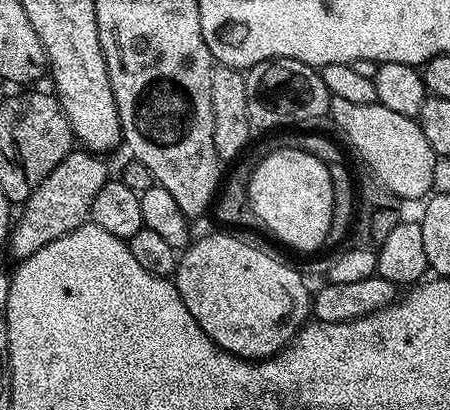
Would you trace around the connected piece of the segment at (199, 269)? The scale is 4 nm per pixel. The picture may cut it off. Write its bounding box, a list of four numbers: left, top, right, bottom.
[174,232,314,360]

